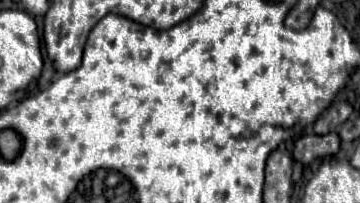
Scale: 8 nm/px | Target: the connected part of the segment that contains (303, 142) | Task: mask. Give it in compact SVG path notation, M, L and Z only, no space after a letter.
M328 132L324 136L318 134L304 134L294 142L294 158L300 160L302 164L310 164L316 158L330 156L332 152L336 154L340 150L340 136L336 132Z

